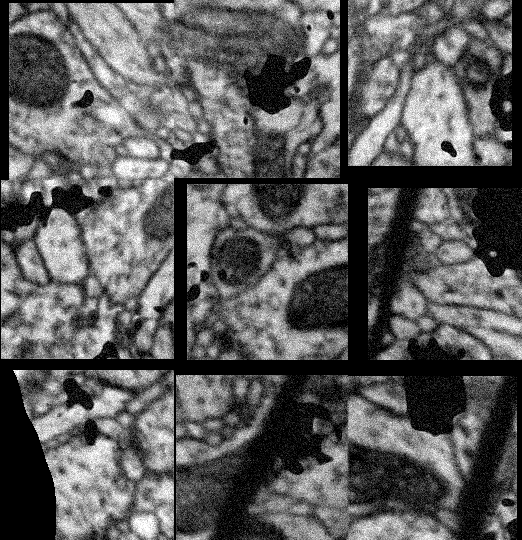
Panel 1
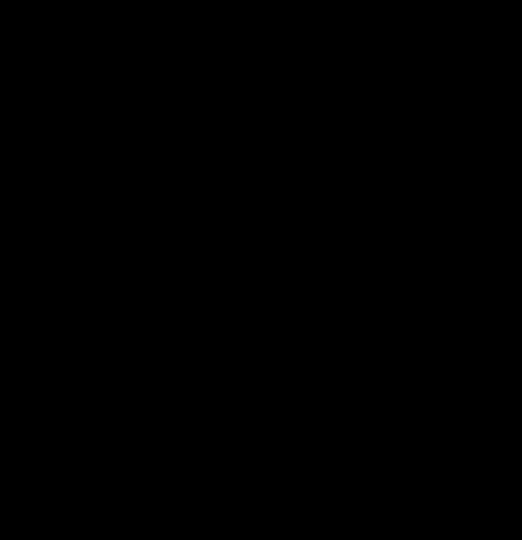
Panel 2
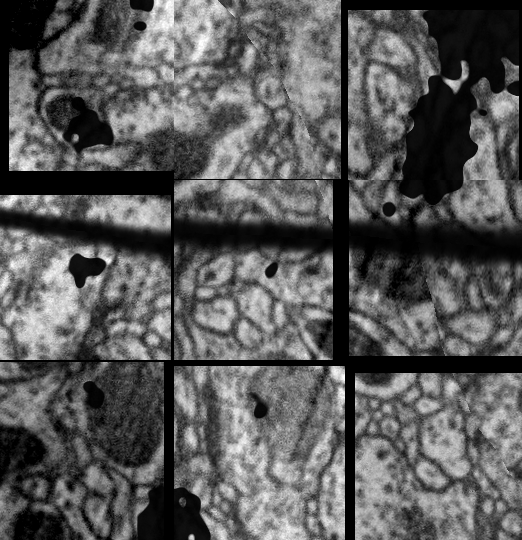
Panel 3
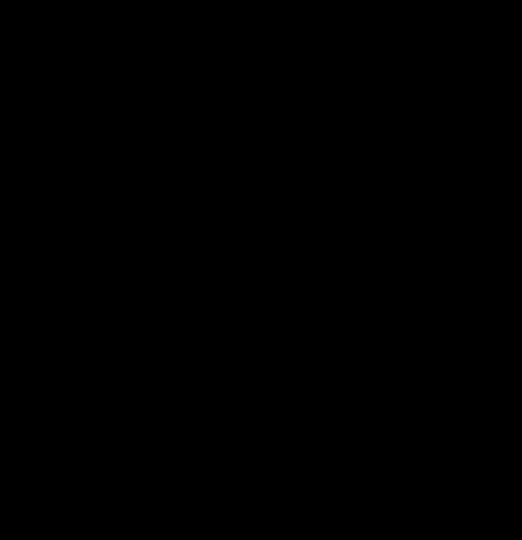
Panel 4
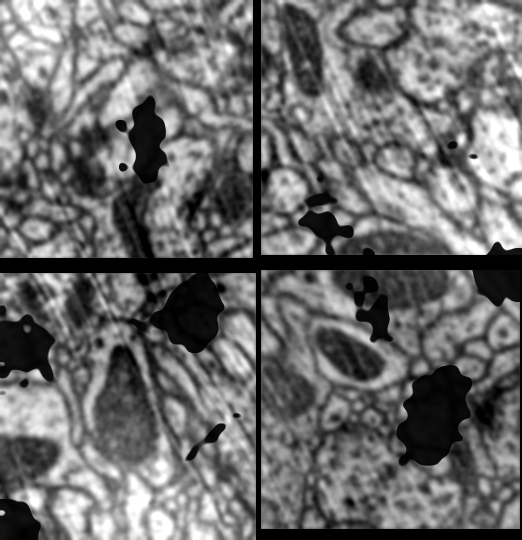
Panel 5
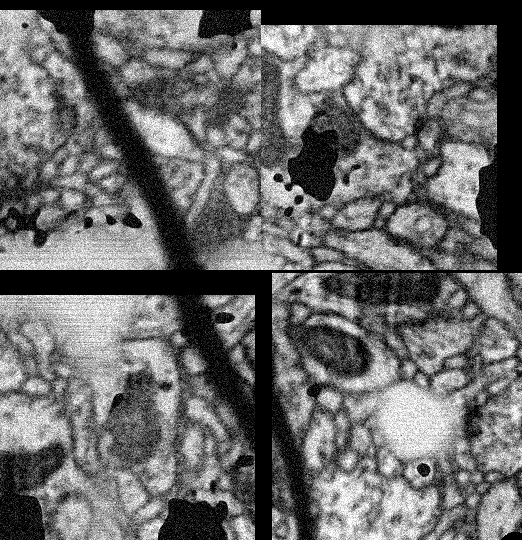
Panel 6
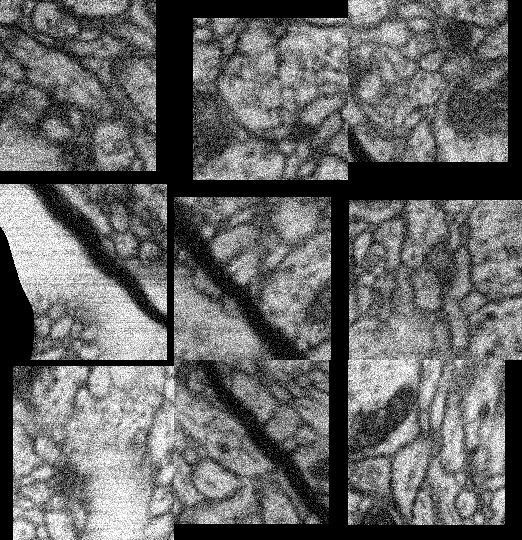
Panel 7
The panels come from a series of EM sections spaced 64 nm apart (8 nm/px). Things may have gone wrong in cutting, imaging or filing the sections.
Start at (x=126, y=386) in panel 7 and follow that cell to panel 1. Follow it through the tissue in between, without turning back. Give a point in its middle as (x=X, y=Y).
(x=408, y=302)

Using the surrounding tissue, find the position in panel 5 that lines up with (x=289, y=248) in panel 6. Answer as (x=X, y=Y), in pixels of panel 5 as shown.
(x=336, y=189)

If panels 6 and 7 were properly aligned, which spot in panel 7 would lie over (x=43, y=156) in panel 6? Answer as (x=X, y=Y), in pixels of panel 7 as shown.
(x=39, y=320)

